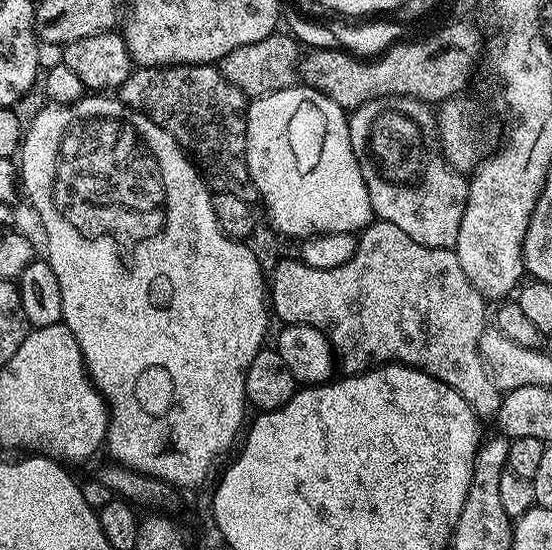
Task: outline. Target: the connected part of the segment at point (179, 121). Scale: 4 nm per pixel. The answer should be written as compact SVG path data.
M216 65L134 68L127 80L123 80L119 97L132 110L143 112L148 118L155 120L159 128L166 130L181 145L181 149L199 167L210 191L239 196L239 200L250 204L258 201L257 189L247 168L247 99L245 93L235 88L235 84L231 84L231 80L227 80L227 76Z

